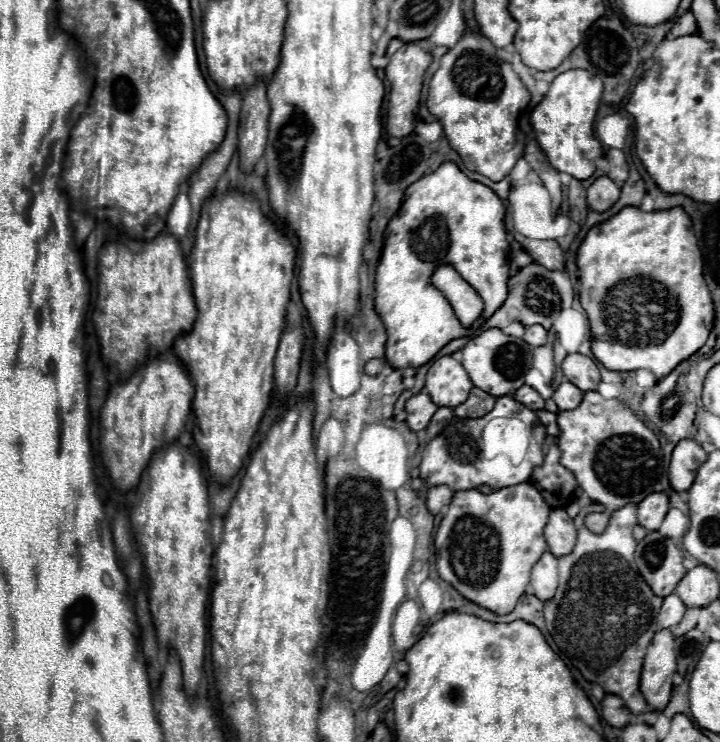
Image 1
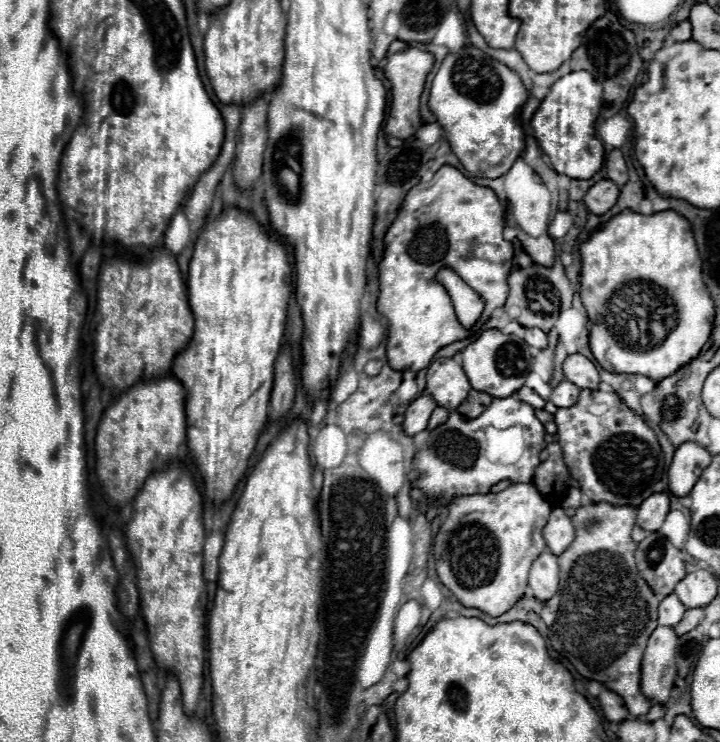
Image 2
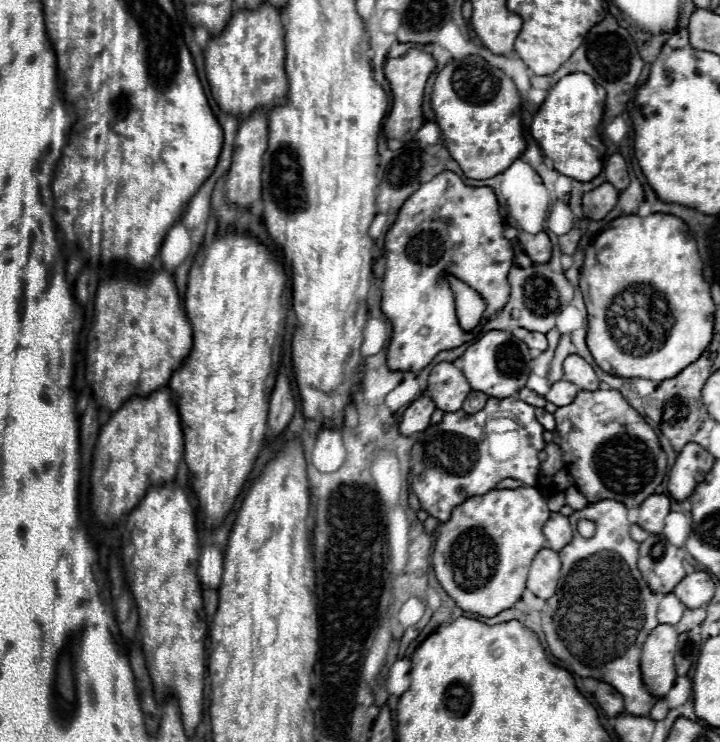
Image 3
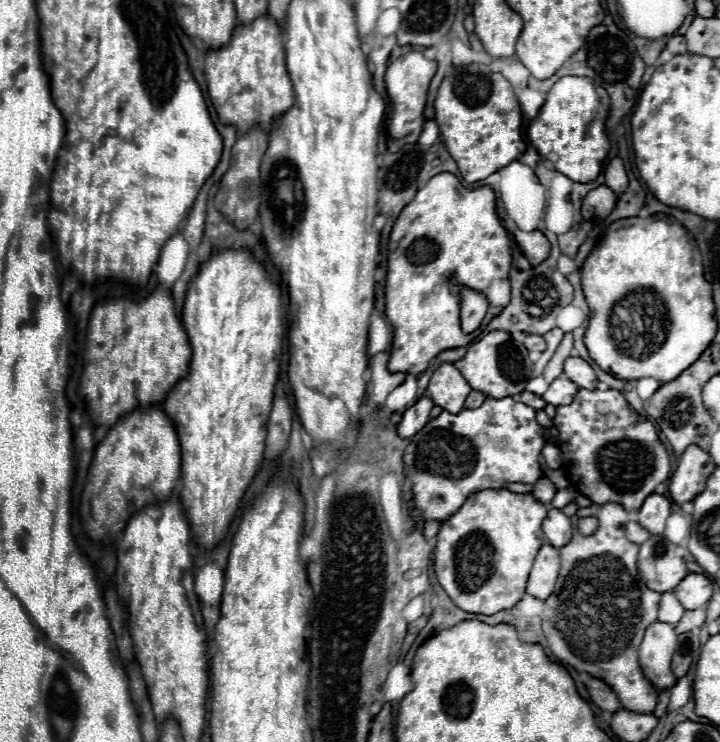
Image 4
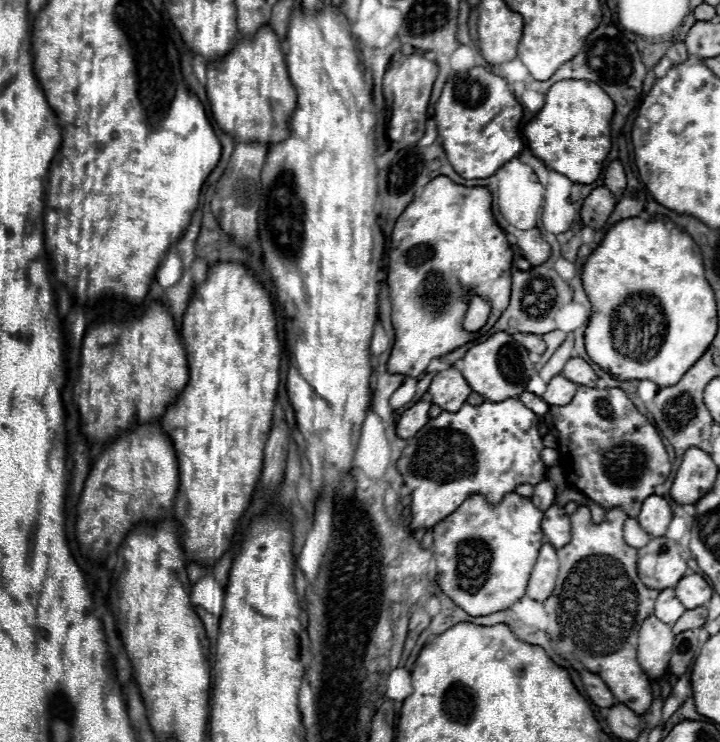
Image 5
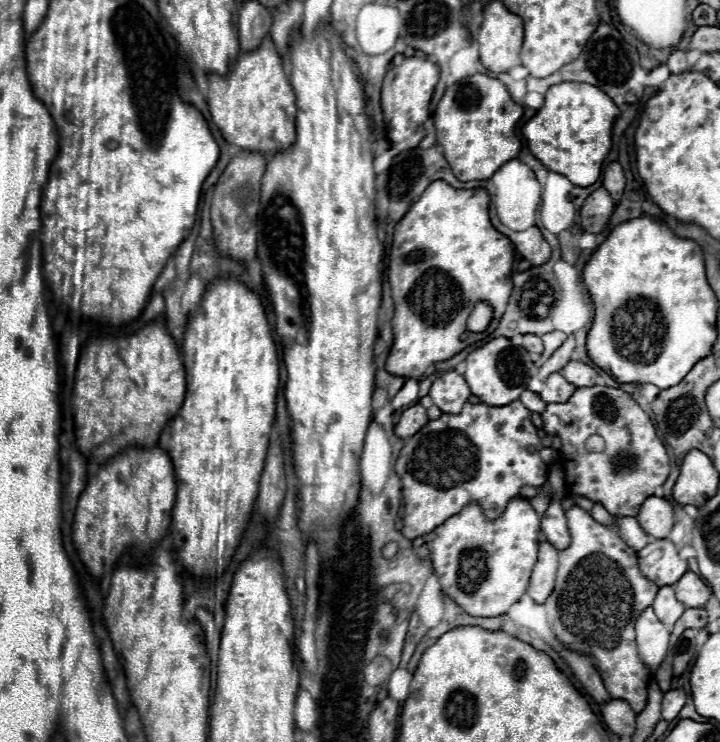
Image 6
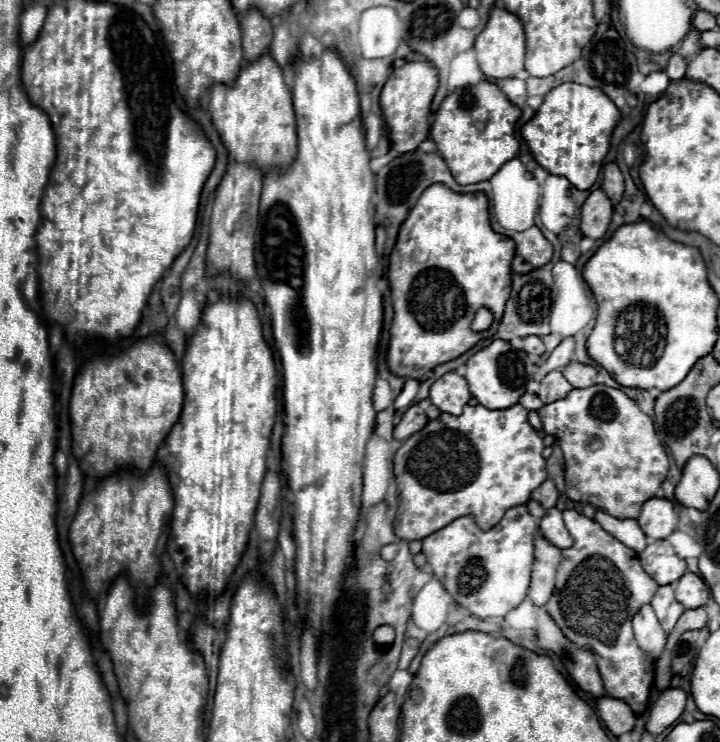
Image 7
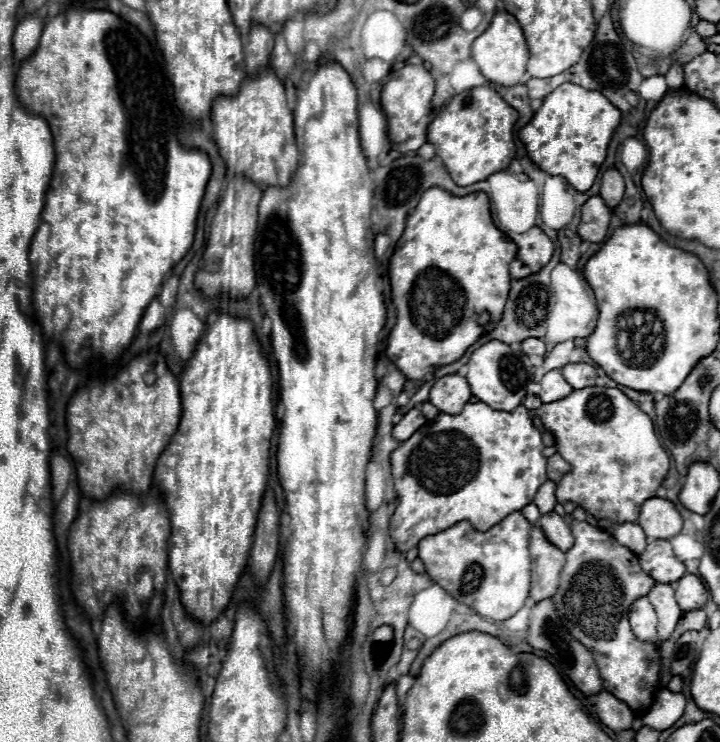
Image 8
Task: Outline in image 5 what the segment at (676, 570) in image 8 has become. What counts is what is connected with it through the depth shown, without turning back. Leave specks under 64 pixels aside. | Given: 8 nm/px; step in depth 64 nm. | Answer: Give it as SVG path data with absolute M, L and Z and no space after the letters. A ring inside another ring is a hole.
M652 538L638 550L638 574L640 580L656 590L674 588L686 574L686 560L680 556L676 542L668 538Z

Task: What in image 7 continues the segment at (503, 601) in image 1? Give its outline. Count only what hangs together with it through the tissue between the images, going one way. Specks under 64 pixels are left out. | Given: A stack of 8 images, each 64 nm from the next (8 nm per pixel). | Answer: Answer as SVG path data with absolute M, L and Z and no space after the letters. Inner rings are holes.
M516 506L488 532L480 530L472 516L458 518L426 536L422 540L422 552L434 576L460 606L480 618L504 618L512 608L520 606L528 594L530 568L534 562L532 538L536 532L538 522L528 514L526 506Z

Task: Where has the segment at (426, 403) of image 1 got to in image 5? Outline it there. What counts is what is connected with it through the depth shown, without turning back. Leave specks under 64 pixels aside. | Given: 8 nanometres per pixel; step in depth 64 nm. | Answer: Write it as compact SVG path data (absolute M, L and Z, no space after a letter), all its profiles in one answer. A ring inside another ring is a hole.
M418 402L414 404L410 410L406 410L400 418L400 422L396 424L396 434L400 438L412 438L430 418L428 418L428 408L430 404Z

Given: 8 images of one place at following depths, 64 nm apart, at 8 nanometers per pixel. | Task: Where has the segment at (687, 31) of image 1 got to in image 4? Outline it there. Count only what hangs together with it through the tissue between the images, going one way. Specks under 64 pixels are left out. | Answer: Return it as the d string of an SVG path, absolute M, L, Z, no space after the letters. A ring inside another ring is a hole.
M672 36L672 38L668 40L668 50L670 50L672 56L678 56L678 54L688 52L688 50L686 50L686 40L684 40L684 36Z

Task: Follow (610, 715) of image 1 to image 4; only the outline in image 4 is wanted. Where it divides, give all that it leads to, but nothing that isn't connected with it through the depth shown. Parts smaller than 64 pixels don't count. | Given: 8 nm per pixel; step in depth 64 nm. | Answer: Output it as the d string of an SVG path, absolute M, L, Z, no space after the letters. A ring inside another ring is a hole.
M590 678L590 682L586 684L588 688L588 694L592 698L592 702L596 706L600 706L602 710L610 710L610 712L616 712L620 708L620 700L618 696L612 692L612 688L608 688L608 684L604 684L602 680L596 680L596 678Z

